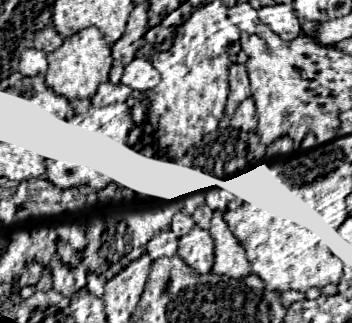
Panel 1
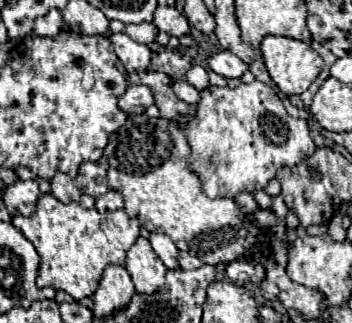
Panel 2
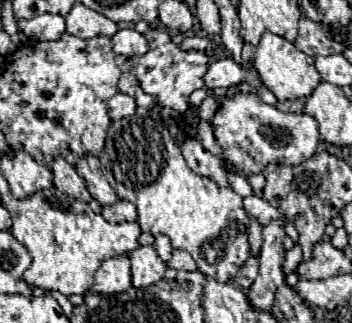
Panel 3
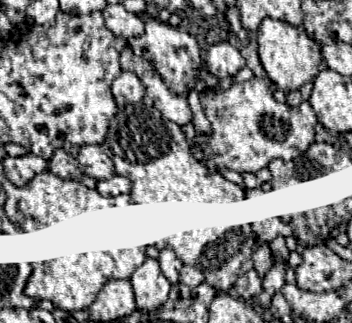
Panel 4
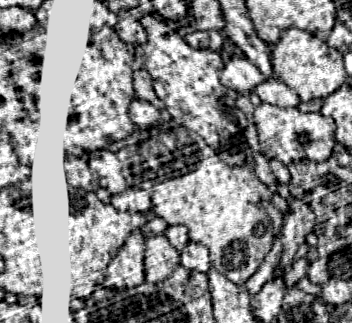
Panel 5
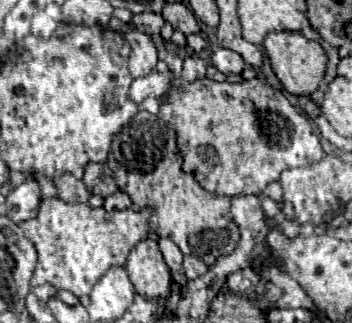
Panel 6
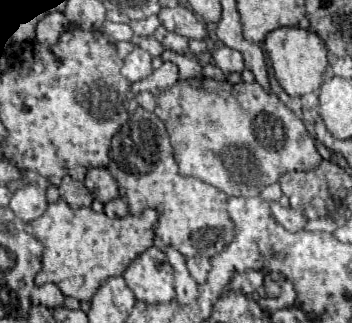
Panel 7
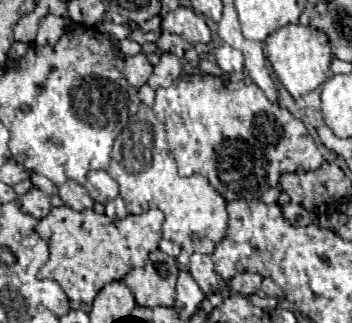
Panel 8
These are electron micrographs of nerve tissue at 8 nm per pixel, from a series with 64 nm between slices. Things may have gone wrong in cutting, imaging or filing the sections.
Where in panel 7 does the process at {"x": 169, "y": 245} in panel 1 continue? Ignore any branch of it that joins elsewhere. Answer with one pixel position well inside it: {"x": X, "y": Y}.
{"x": 200, "y": 266}

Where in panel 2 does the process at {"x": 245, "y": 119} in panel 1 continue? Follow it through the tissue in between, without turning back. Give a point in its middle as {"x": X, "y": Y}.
{"x": 138, "y": 100}

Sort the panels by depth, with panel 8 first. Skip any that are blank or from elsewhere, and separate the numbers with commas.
8, 7, 6, 2, 4, 3, 5, 1

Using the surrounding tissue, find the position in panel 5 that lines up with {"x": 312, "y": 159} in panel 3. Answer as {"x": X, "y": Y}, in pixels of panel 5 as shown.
{"x": 333, "y": 157}

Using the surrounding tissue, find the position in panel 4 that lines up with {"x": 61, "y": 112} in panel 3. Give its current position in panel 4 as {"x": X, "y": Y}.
{"x": 62, "y": 104}

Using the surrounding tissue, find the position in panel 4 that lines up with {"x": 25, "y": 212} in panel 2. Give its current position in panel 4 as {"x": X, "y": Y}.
{"x": 24, "y": 190}

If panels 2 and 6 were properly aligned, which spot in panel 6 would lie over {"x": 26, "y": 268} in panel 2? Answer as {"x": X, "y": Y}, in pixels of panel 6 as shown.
{"x": 19, "y": 266}

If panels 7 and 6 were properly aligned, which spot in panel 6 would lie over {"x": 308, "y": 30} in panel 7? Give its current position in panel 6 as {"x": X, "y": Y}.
{"x": 312, "y": 33}

